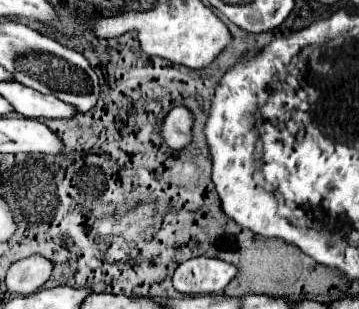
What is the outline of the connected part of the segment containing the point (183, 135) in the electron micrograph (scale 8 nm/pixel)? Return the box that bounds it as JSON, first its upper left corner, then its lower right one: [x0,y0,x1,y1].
[158,107,192,149]

